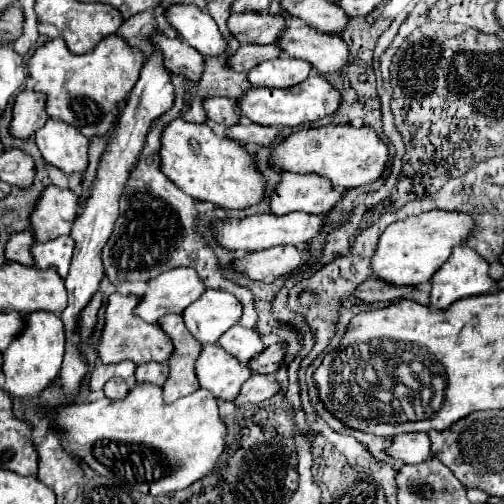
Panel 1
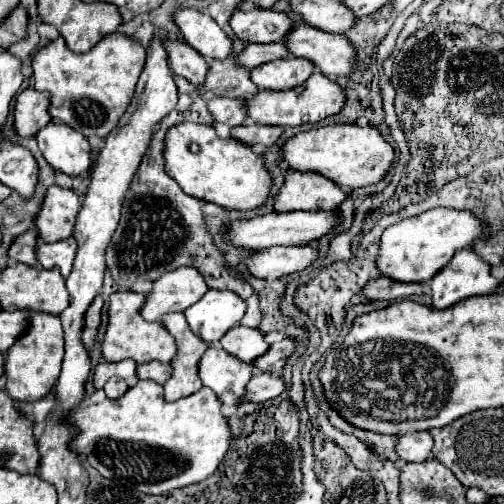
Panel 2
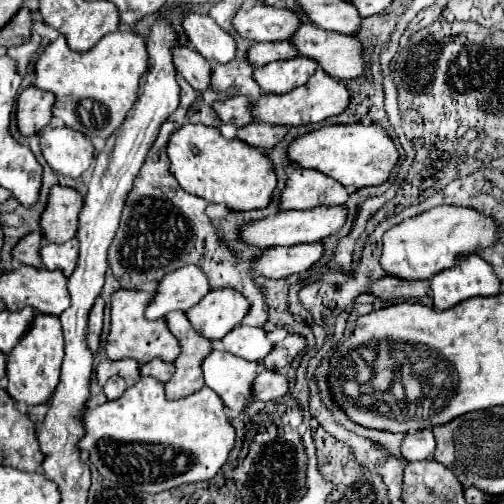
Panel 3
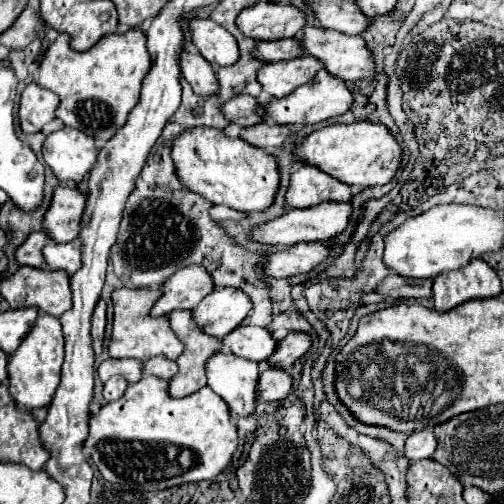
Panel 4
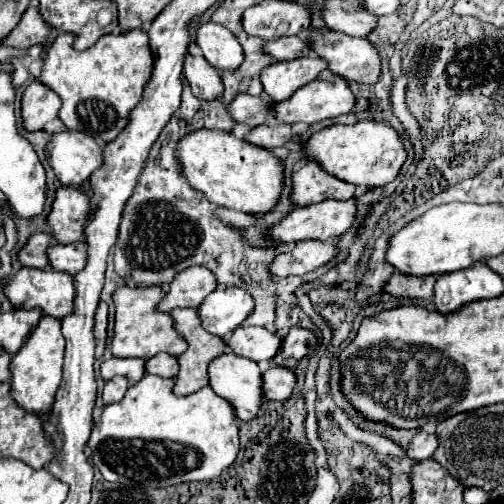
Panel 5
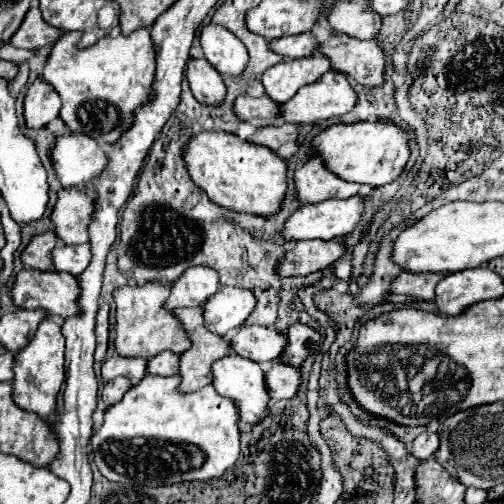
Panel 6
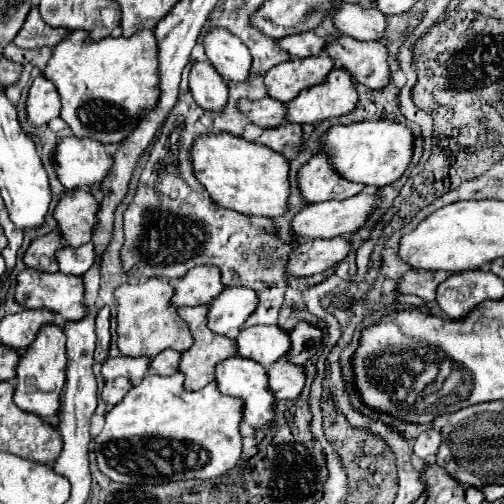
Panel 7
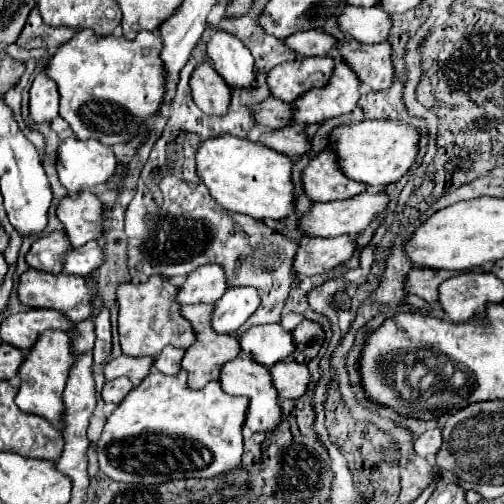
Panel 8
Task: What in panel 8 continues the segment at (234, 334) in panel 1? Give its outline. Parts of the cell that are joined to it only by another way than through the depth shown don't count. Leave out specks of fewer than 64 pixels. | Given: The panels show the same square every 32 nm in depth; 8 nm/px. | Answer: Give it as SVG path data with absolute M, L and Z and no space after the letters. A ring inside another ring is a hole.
M264 324L250 328L240 338L240 346L242 352L250 354L256 362L264 364L266 368L290 358L296 350L292 334L286 332L280 324Z

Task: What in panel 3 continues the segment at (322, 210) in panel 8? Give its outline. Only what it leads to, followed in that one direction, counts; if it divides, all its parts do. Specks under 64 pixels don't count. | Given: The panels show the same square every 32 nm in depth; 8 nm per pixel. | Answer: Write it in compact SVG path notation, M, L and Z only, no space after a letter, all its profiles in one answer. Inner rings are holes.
M320 206L320 208L310 208L310 210L288 210L280 212L276 216L268 216L264 220L252 222L248 226L242 226L242 238L248 244L256 244L262 248L270 246L294 246L302 242L320 242L328 238L330 234L338 232L348 216L348 208L342 206Z

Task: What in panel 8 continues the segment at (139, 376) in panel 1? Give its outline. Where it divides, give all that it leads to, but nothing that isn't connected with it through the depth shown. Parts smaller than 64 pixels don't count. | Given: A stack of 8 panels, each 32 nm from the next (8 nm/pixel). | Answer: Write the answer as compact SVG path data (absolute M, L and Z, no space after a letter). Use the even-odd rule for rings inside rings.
M164 348L160 356L156 356L154 360L154 368L162 374L176 374L180 372L180 360L184 356L184 350L182 348Z

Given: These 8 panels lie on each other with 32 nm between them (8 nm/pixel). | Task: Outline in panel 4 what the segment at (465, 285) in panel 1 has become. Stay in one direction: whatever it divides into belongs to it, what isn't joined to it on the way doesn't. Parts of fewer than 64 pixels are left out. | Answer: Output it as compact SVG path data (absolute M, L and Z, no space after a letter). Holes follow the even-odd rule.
M472 260L460 270L436 276L432 290L434 308L438 312L448 312L468 300L494 298L502 294L502 284L498 274L484 260Z

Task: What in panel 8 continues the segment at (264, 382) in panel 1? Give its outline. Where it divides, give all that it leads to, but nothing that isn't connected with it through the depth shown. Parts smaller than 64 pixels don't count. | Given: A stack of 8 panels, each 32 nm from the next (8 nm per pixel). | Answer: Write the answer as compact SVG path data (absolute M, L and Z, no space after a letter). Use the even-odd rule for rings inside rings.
M288 358L270 368L272 382L280 398L302 398L310 386L310 370L306 364L296 364Z

